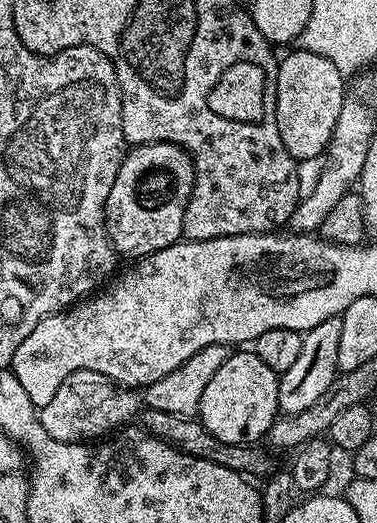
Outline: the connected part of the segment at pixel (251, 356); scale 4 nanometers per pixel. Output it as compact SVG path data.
M252 352L246 354L230 353L229 358L211 376L211 384L203 388L203 400L199 411L199 421L207 432L231 445L257 444L266 437L272 424L279 417L277 408L277 387L279 376L259 356Z

